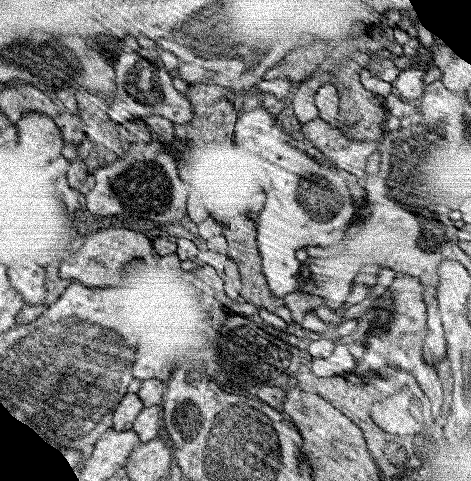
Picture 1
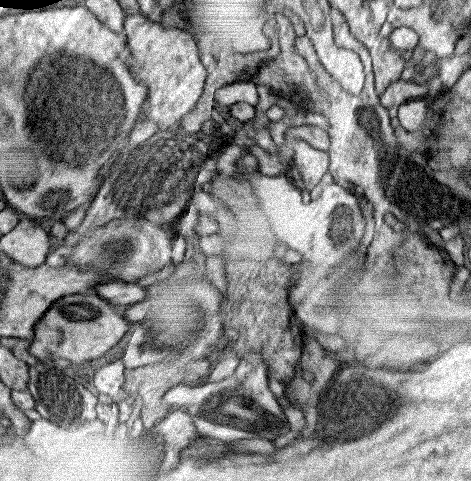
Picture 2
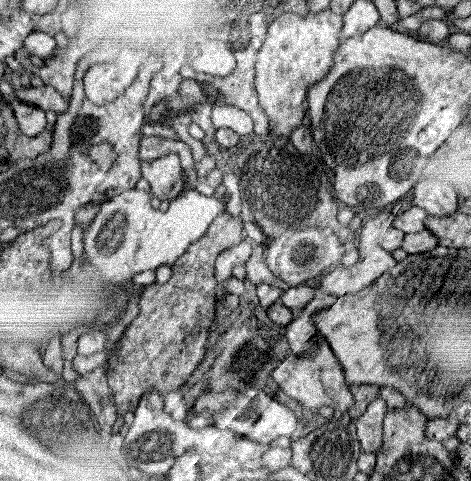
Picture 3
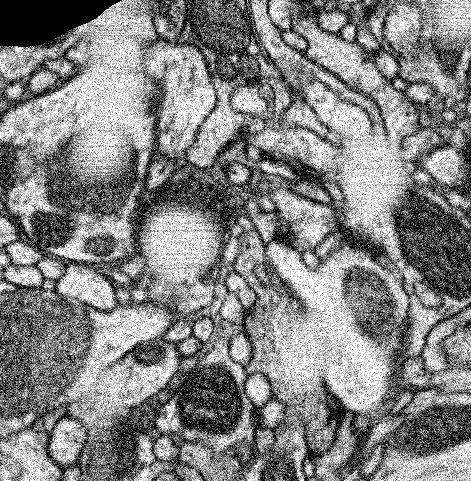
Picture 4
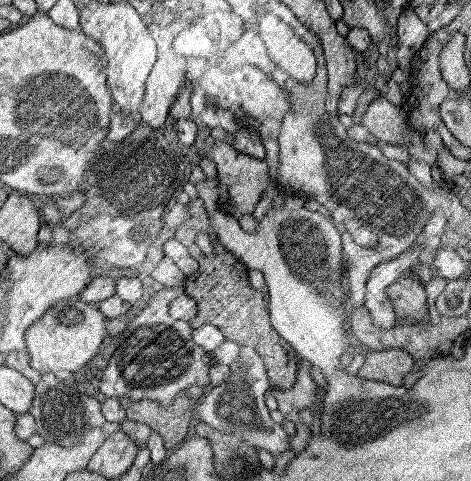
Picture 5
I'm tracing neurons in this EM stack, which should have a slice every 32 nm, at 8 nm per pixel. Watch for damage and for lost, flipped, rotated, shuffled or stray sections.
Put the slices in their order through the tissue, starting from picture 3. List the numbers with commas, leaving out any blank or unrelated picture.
3, 2, 1, 4, 5

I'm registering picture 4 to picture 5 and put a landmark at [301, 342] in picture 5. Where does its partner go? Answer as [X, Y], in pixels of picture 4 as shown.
[348, 394]

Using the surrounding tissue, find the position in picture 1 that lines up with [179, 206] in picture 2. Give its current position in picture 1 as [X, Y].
[242, 319]

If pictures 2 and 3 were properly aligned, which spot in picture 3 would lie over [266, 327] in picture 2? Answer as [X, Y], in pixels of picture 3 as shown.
[144, 359]

